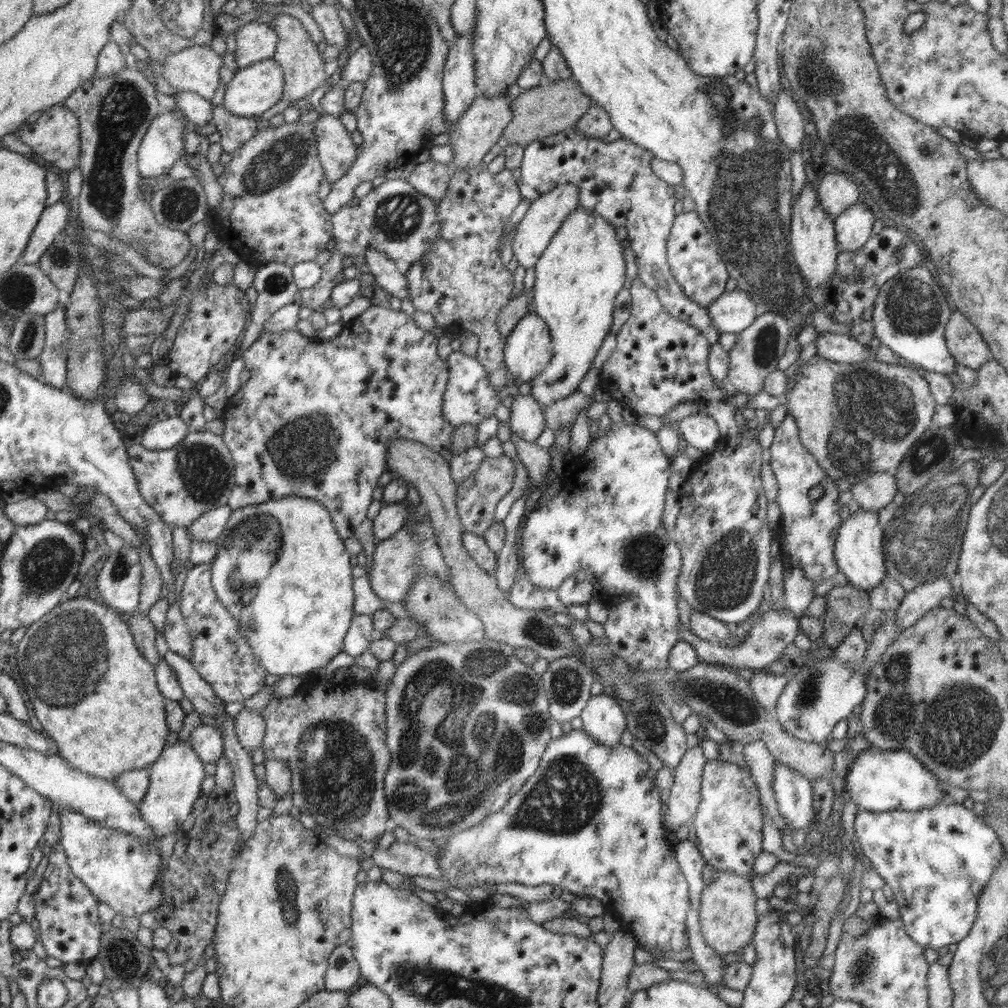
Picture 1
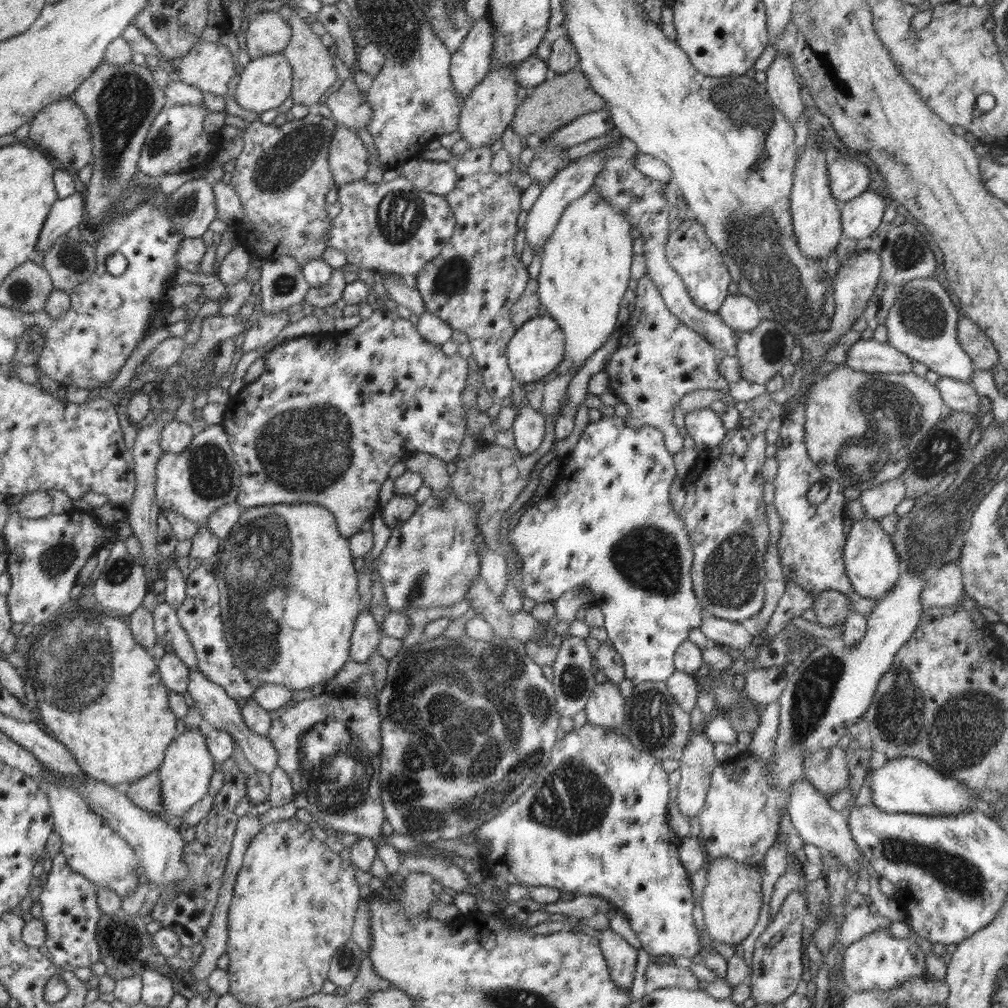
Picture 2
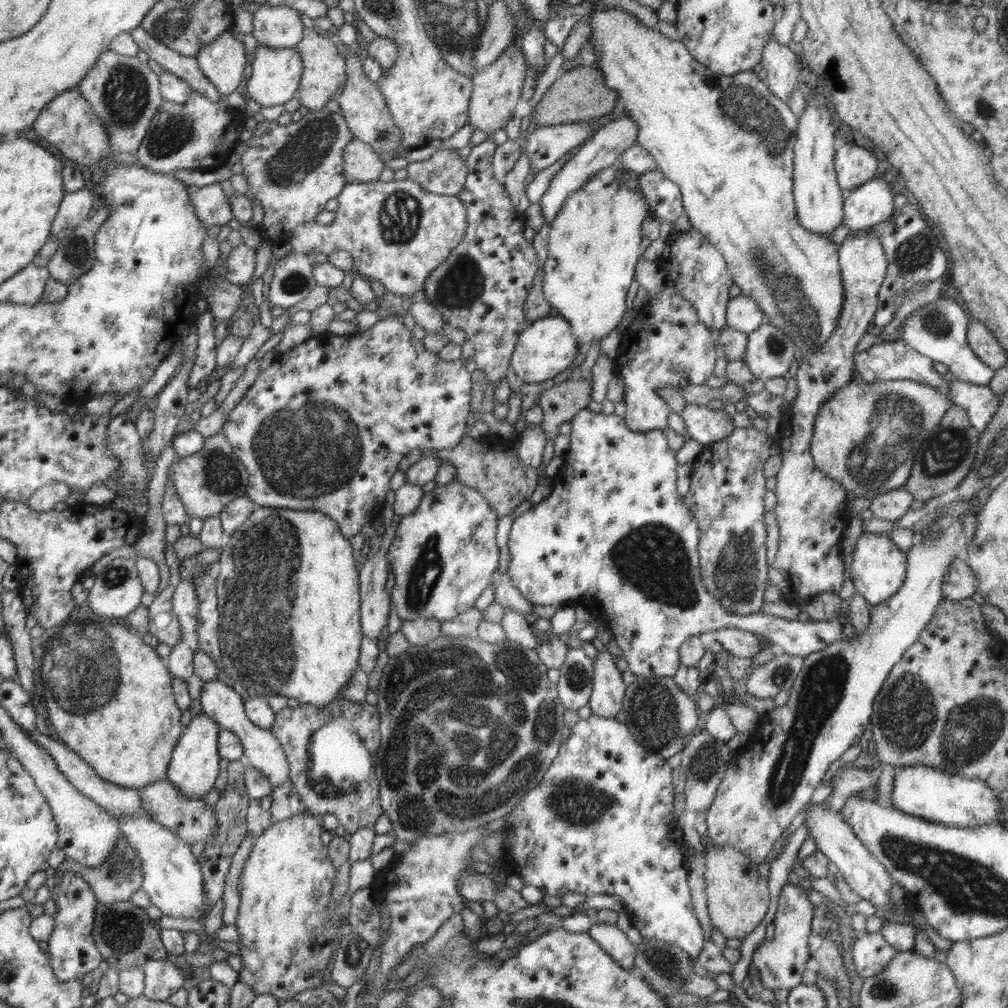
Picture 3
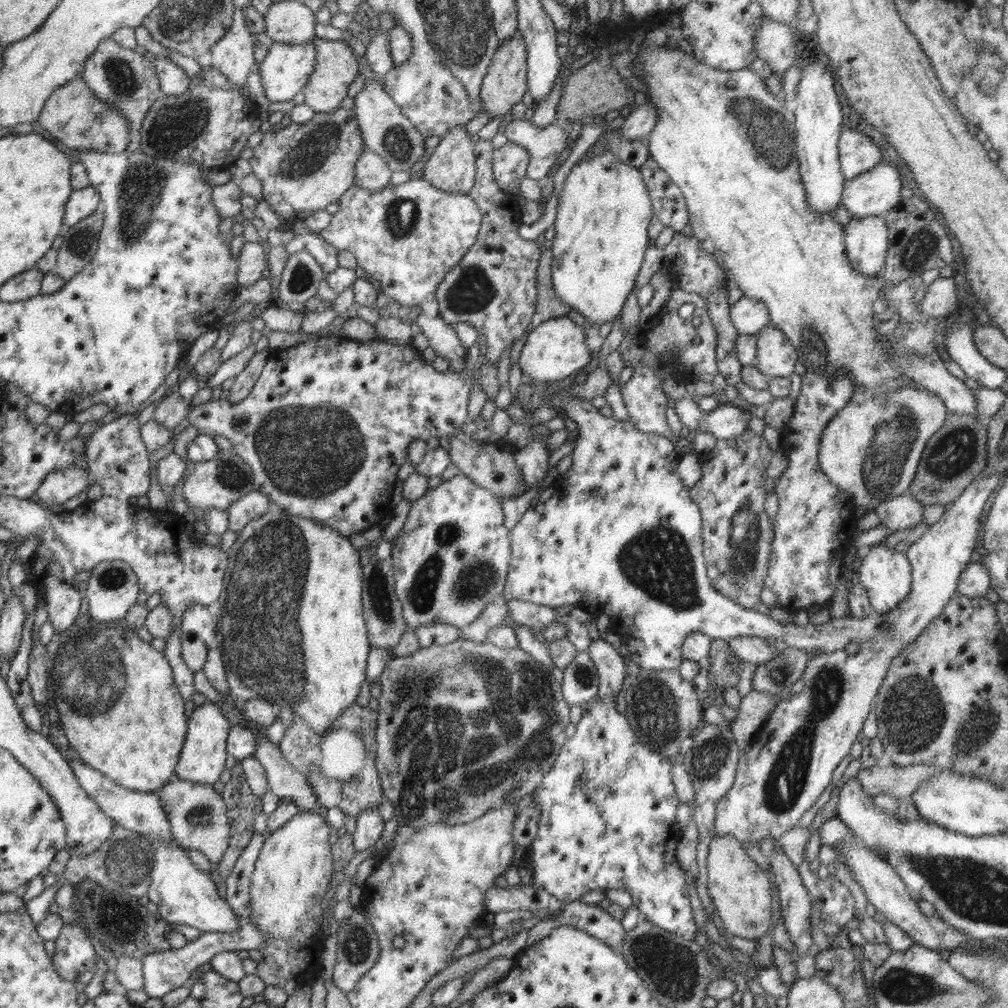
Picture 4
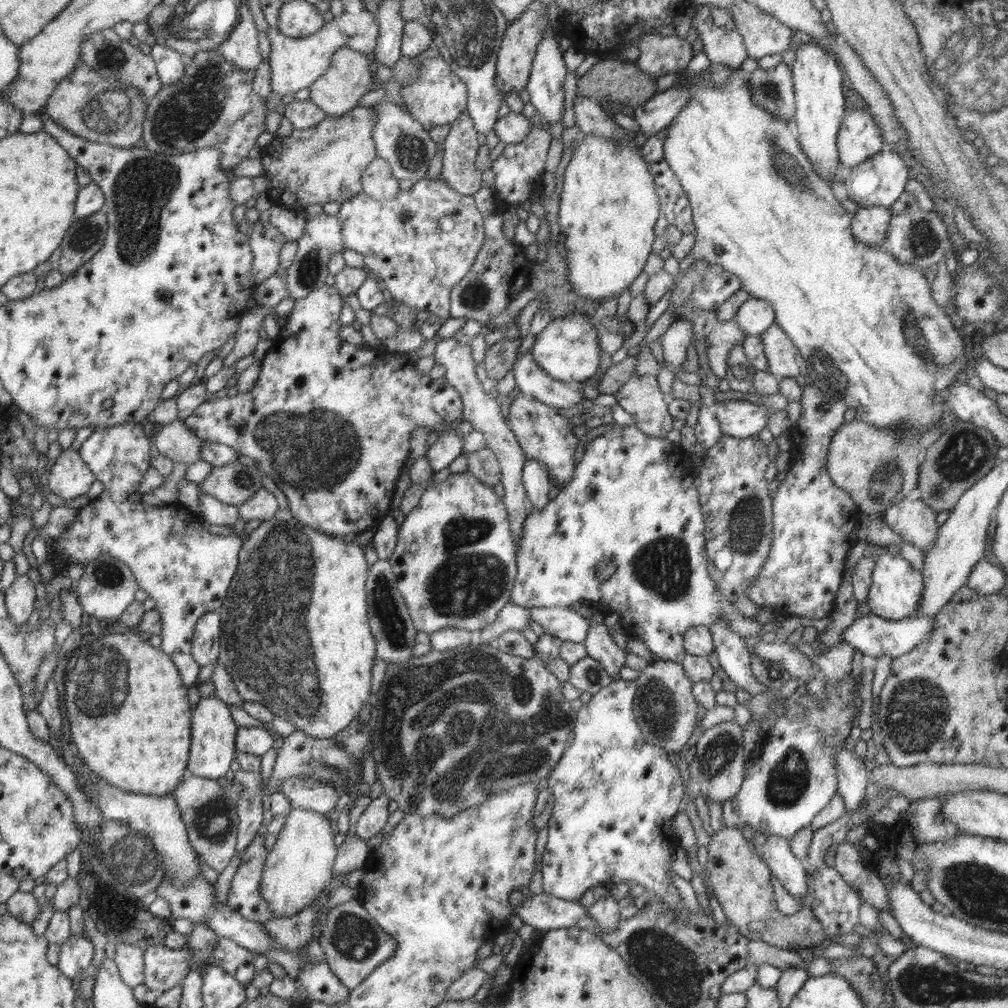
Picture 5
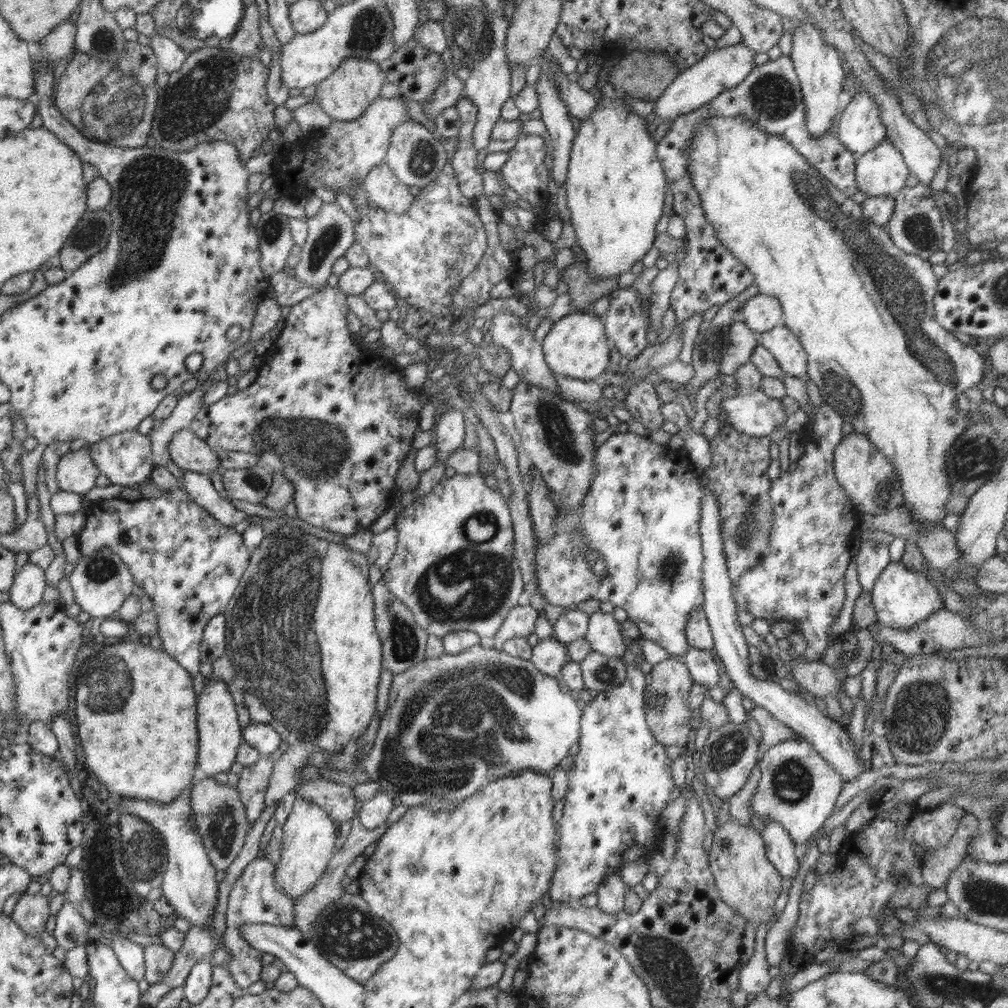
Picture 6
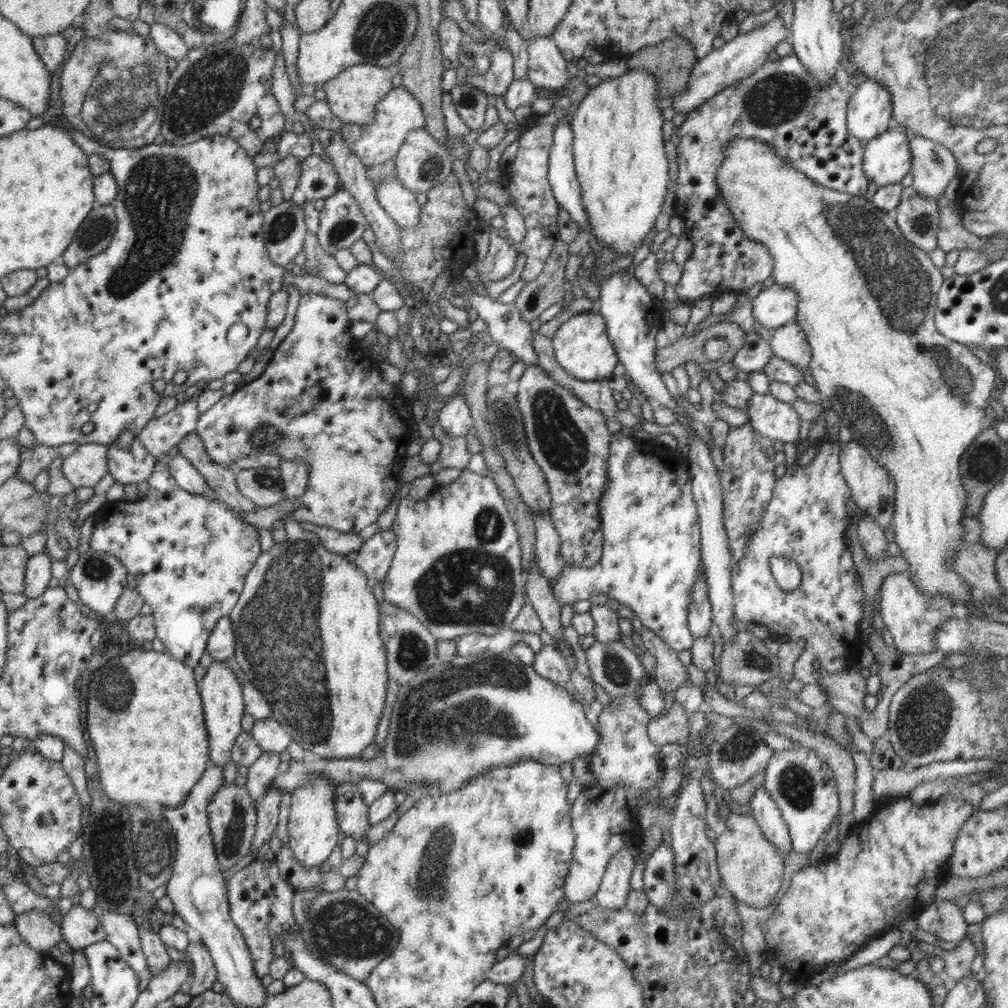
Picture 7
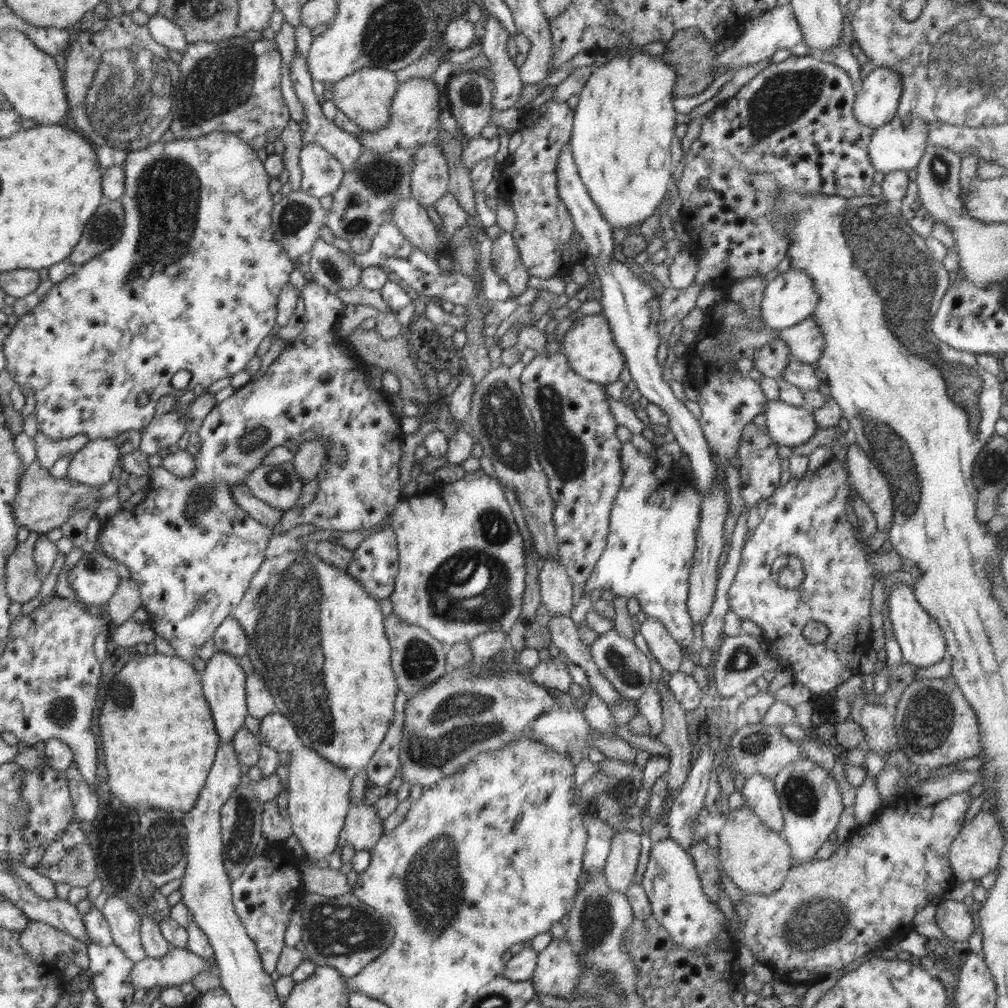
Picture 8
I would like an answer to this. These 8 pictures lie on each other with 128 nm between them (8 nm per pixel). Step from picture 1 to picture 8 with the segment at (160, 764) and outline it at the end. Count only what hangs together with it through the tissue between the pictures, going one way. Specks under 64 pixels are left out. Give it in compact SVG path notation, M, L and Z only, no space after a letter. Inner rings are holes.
M216 650L214 655L206 661L204 672L201 672L203 694L212 711L212 718L216 731L220 735L220 744L226 743L234 738L238 729L242 728L248 716L247 697L245 682L247 675L244 673L238 657L224 651Z

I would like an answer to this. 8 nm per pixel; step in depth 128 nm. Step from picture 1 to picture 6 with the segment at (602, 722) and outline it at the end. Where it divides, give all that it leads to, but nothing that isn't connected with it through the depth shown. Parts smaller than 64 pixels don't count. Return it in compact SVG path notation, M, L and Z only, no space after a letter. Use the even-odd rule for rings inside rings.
M596 611L589 617L585 638L592 650L609 657L622 657L626 651L620 625L614 614Z

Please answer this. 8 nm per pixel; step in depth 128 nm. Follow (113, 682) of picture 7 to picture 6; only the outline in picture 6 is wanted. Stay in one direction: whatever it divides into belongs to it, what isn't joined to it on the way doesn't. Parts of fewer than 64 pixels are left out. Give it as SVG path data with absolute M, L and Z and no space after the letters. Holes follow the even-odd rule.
M136 639L102 644L98 652L94 651L94 656L72 670L77 738L86 754L87 768L106 784L108 793L168 804L191 787L198 767L197 695L192 685L193 676L173 656L162 649L140 644Z

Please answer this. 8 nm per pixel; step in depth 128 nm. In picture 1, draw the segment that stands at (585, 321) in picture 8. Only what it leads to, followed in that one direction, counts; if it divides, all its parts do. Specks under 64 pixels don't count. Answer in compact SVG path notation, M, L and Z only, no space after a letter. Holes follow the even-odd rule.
M536 313L521 318L505 339L503 358L513 381L531 382L554 359L550 329Z

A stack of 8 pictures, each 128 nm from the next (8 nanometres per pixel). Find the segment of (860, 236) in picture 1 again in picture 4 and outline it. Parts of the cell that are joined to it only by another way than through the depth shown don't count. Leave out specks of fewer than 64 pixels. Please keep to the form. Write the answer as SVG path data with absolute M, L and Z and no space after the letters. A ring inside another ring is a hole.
M880 161L869 171L844 183L841 203L852 214L853 220L868 216L884 218L898 201L902 190L902 174L892 164Z

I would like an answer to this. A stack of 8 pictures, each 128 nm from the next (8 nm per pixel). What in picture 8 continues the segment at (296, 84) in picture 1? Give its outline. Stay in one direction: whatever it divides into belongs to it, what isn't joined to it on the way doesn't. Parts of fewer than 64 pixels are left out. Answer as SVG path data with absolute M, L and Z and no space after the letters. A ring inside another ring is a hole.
M360 68L351 76L334 83L331 90L334 95L333 104L361 129L368 132L378 132L387 128L391 120L390 108L394 95L398 91L398 78L394 72L382 68Z

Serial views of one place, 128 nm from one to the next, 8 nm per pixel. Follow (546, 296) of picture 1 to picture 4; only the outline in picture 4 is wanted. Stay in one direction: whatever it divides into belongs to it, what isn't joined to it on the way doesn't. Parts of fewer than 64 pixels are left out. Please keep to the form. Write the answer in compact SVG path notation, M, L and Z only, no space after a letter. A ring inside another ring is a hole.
M601 152L582 156L572 167L559 194L558 214L554 222L555 238L549 244L552 251L552 285L558 299L570 305L588 320L582 328L613 321L633 290L650 237L648 227L654 215L650 193L642 181L639 167L626 164L613 153Z

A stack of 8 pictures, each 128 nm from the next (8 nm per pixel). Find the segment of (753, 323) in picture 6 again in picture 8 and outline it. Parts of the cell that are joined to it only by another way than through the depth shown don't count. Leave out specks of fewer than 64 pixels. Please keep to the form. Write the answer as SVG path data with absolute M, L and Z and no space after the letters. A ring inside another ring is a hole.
M790 267L766 285L761 302L761 315L766 328L782 330L810 318L816 306L818 306L818 293L814 290L814 279L810 279L806 271Z

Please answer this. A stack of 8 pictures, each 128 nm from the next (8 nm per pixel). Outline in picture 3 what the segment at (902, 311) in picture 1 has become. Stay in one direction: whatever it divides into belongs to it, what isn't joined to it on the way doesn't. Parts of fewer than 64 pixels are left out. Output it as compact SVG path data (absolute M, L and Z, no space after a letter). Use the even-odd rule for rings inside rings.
M946 290L926 306L912 311L901 323L900 338L922 356L928 356L932 362L942 362L956 376L957 380L972 384L988 385L994 378L995 370L984 364L970 349L967 341L970 320L966 312L953 301Z

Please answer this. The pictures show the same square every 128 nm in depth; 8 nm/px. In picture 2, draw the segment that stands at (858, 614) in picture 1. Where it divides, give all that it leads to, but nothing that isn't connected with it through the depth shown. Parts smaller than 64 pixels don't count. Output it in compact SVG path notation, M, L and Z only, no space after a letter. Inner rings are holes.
M828 590L813 596L813 609L818 623L823 627L843 625L846 616L853 610L844 594Z

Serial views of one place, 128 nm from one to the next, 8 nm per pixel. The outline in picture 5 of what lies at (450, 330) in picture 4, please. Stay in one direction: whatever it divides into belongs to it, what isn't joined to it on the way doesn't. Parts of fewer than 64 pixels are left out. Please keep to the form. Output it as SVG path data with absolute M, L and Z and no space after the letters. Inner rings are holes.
M458 336L440 338L436 343L435 354L433 358L435 363L444 366L445 376L448 384L452 388L456 388L463 402L463 420L467 420L472 424L475 430L480 431L486 439L487 447L496 455L500 466L501 483L504 486L504 506L508 515L510 530L513 533L516 547L518 540L522 540L522 524L526 522L526 516L533 510L533 505L528 500L523 482L524 463L528 459L524 454L522 447L518 444L515 434L506 424L506 419L502 415L499 399L492 398L484 388L482 383L476 376L475 368L477 364L471 356L471 348L469 343L463 344Z

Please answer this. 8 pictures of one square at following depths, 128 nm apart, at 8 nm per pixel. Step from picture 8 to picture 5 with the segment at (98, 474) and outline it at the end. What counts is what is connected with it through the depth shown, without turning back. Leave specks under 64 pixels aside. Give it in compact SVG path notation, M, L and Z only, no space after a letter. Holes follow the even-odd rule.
M72 446L63 450L50 468L49 490L63 499L84 496L96 475Z

